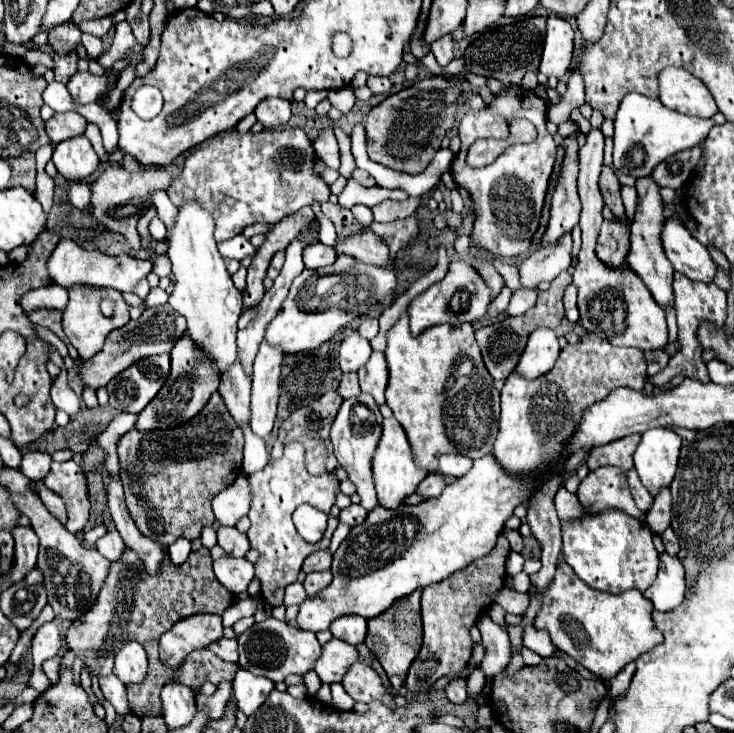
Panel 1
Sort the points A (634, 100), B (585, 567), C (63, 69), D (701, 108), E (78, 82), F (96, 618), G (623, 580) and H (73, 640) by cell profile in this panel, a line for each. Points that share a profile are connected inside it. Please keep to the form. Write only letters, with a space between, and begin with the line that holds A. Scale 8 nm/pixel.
A
B G
C
D
E
F H

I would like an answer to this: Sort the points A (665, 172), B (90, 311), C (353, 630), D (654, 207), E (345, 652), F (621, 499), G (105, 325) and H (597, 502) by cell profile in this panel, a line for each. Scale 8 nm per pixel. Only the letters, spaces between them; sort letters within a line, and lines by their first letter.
A
B G
C
D
E
F H

